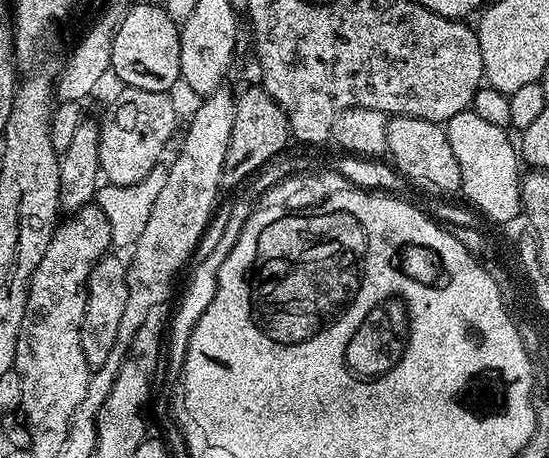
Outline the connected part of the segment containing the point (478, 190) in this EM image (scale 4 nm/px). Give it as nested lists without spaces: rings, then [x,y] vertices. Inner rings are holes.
[[[472,109],[455,113],[444,124],[447,141],[451,141],[451,153],[459,161],[461,174],[460,194],[466,195],[493,223],[509,223],[523,211],[521,201],[522,160],[518,148],[509,140],[509,131],[499,125],[483,121]]]

